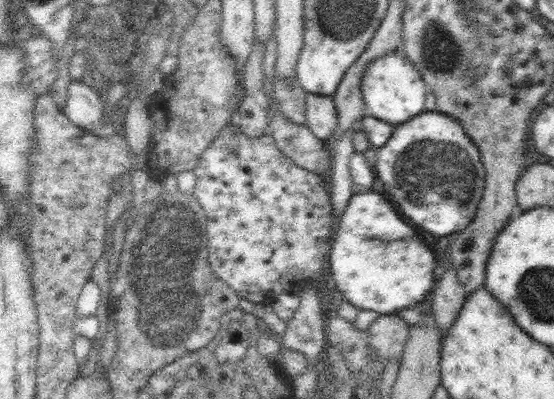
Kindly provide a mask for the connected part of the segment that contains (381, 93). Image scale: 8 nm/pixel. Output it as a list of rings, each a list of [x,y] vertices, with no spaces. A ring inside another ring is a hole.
[[[397,50],[385,53],[367,65],[361,81],[361,92],[367,112],[394,127],[402,125],[404,121],[410,121],[415,115],[426,111],[424,99],[428,87],[420,70],[412,65],[407,55],[402,55]]]

